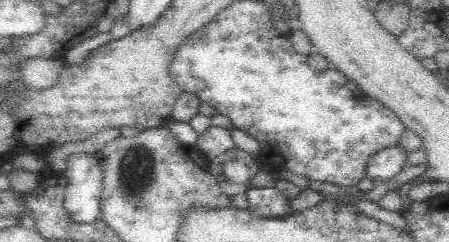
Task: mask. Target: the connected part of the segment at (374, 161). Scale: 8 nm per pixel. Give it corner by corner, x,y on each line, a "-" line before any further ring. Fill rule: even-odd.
398,140
381,147
370,158
366,167
367,177
370,179
390,179
407,165
407,154

